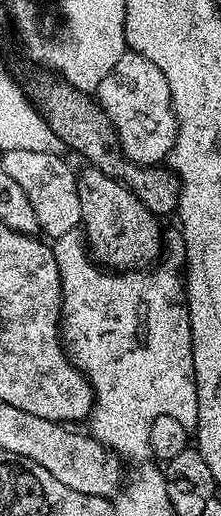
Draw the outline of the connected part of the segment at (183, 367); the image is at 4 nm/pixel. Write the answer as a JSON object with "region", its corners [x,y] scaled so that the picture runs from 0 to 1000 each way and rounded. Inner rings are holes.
{"region":[[[357,444],[244,461],[240,481],[285,566],[285,674],[321,703],[389,727],[430,760],[430,781],[403,810],[407,845],[543,890],[579,895],[670,891],[674,828],[692,828],[692,812],[729,804],[783,804],[833,820],[878,820],[891,812],[864,628],[814,516],[805,521],[792,514],[719,510],[606,525],[489,525],[412,504]]]}

